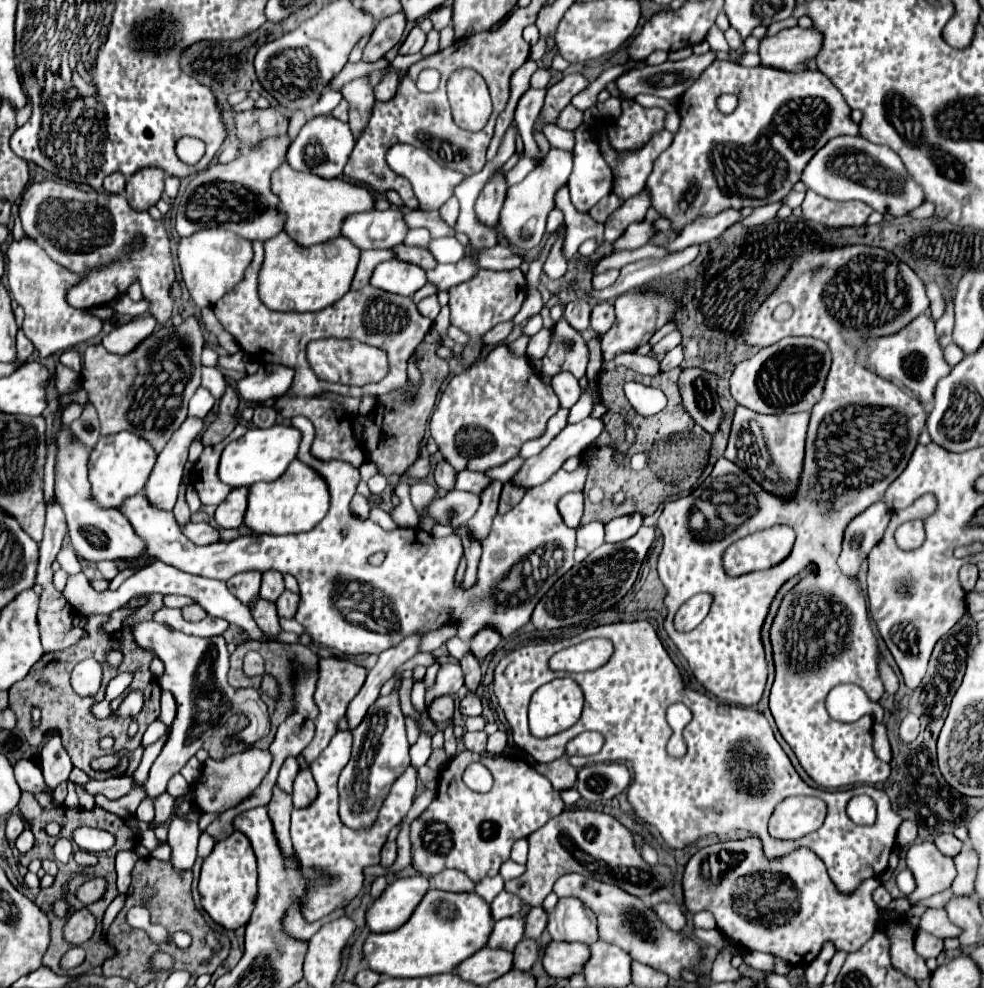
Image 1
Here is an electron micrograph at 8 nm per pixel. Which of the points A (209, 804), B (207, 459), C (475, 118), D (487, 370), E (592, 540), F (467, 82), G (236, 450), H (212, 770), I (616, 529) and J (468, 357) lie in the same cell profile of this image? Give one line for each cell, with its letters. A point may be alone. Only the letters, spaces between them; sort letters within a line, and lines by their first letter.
A H
B
C F
D
E
G
I
J

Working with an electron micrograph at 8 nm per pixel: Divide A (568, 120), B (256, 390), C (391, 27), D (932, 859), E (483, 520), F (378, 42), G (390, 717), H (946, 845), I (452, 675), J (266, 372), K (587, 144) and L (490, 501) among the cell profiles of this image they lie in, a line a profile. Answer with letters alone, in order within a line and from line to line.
A
B J
C F
D
E L
G
H
I
K

